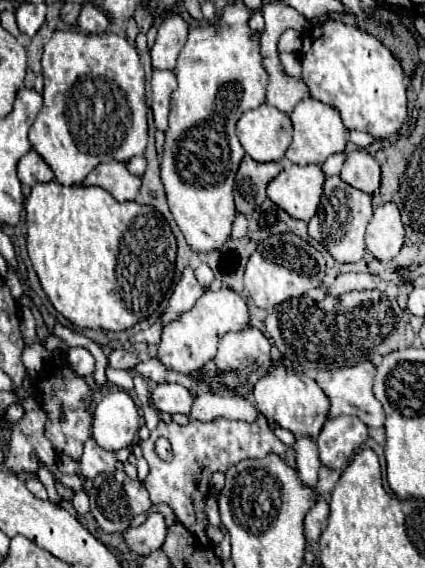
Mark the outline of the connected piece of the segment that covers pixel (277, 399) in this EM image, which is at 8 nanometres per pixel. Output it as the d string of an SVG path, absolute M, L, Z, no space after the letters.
M273 364L267 374L257 380L253 388L253 402L263 416L275 420L281 428L293 434L307 434L315 438L327 420L327 396L323 396L323 390L315 380L303 372L287 370L281 364Z

